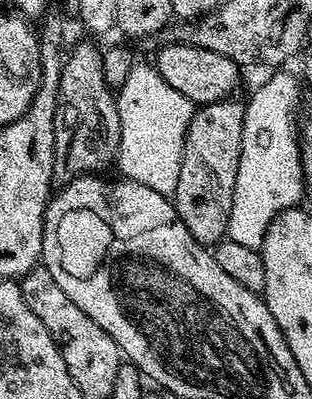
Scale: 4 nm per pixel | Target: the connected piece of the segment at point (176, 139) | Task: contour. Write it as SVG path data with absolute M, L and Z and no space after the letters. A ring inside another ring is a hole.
M140 62L133 63L130 75L119 88L116 105L120 119L120 152L116 155L115 167L120 168L119 175L171 197L178 186L184 135L192 121L194 105L165 82L151 63Z

